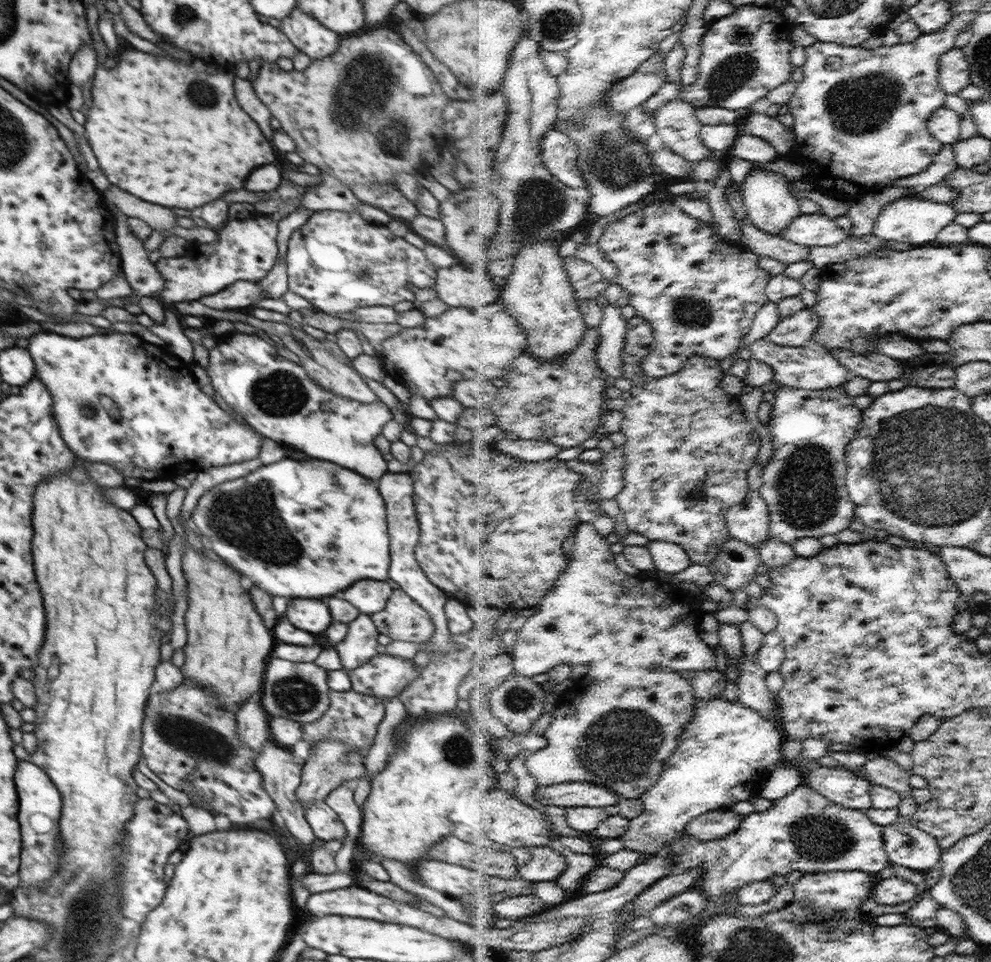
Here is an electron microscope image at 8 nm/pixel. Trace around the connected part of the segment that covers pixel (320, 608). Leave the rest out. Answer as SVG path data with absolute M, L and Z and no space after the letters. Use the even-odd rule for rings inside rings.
M290 600L286 618L296 628L312 634L320 634L332 624L330 610L320 600Z

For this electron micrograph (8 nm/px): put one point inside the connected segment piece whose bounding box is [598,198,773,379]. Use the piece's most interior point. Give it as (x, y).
(702, 292)

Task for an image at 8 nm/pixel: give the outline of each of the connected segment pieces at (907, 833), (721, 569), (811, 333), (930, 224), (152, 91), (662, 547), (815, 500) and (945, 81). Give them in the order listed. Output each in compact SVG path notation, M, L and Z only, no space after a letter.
M901 816L896 824L885 827L890 862L923 872L940 860L942 850L937 838L912 824L910 819Z
M732 536L730 542L721 548L721 555L714 560L710 570L716 576L716 581L734 592L749 588L750 583L756 580L762 563L760 546Z
M806 307L798 315L783 318L776 330L768 336L776 344L784 346L812 345L816 330L822 326L822 315L812 307Z
M918 192L906 193L902 199L890 203L882 212L875 229L875 234L887 240L908 242L912 246L931 244L938 234L950 224L957 215L952 204L938 204L927 201Z
M126 50L114 68L98 66L92 80L92 108L85 121L87 140L106 178L118 188L152 204L186 208L208 204L228 190L242 188L246 176L278 156L264 138L260 126L238 106L234 96L235 75L200 72L184 62L154 54Z
M659 540L652 541L648 547L655 559L656 571L679 576L693 564L693 558L681 544Z
M782 385L775 394L769 429L773 435L772 444L776 452L769 465L763 468L764 483L760 489L761 495L770 505L771 538L793 543L805 536L818 539L826 534L841 536L858 517L858 504L852 500L848 484L849 447L862 431L865 410L858 408L846 385L820 390Z
M952 48L940 58L940 82L947 95L960 94L971 84L969 70L963 49Z

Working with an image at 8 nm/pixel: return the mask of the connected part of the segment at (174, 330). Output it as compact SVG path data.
M172 309L165 310L165 320L161 325L153 325L148 327L152 334L156 334L160 340L166 342L168 350L174 356L188 364L194 362L194 346L190 343L190 339L184 335L182 327L180 327L180 320Z

